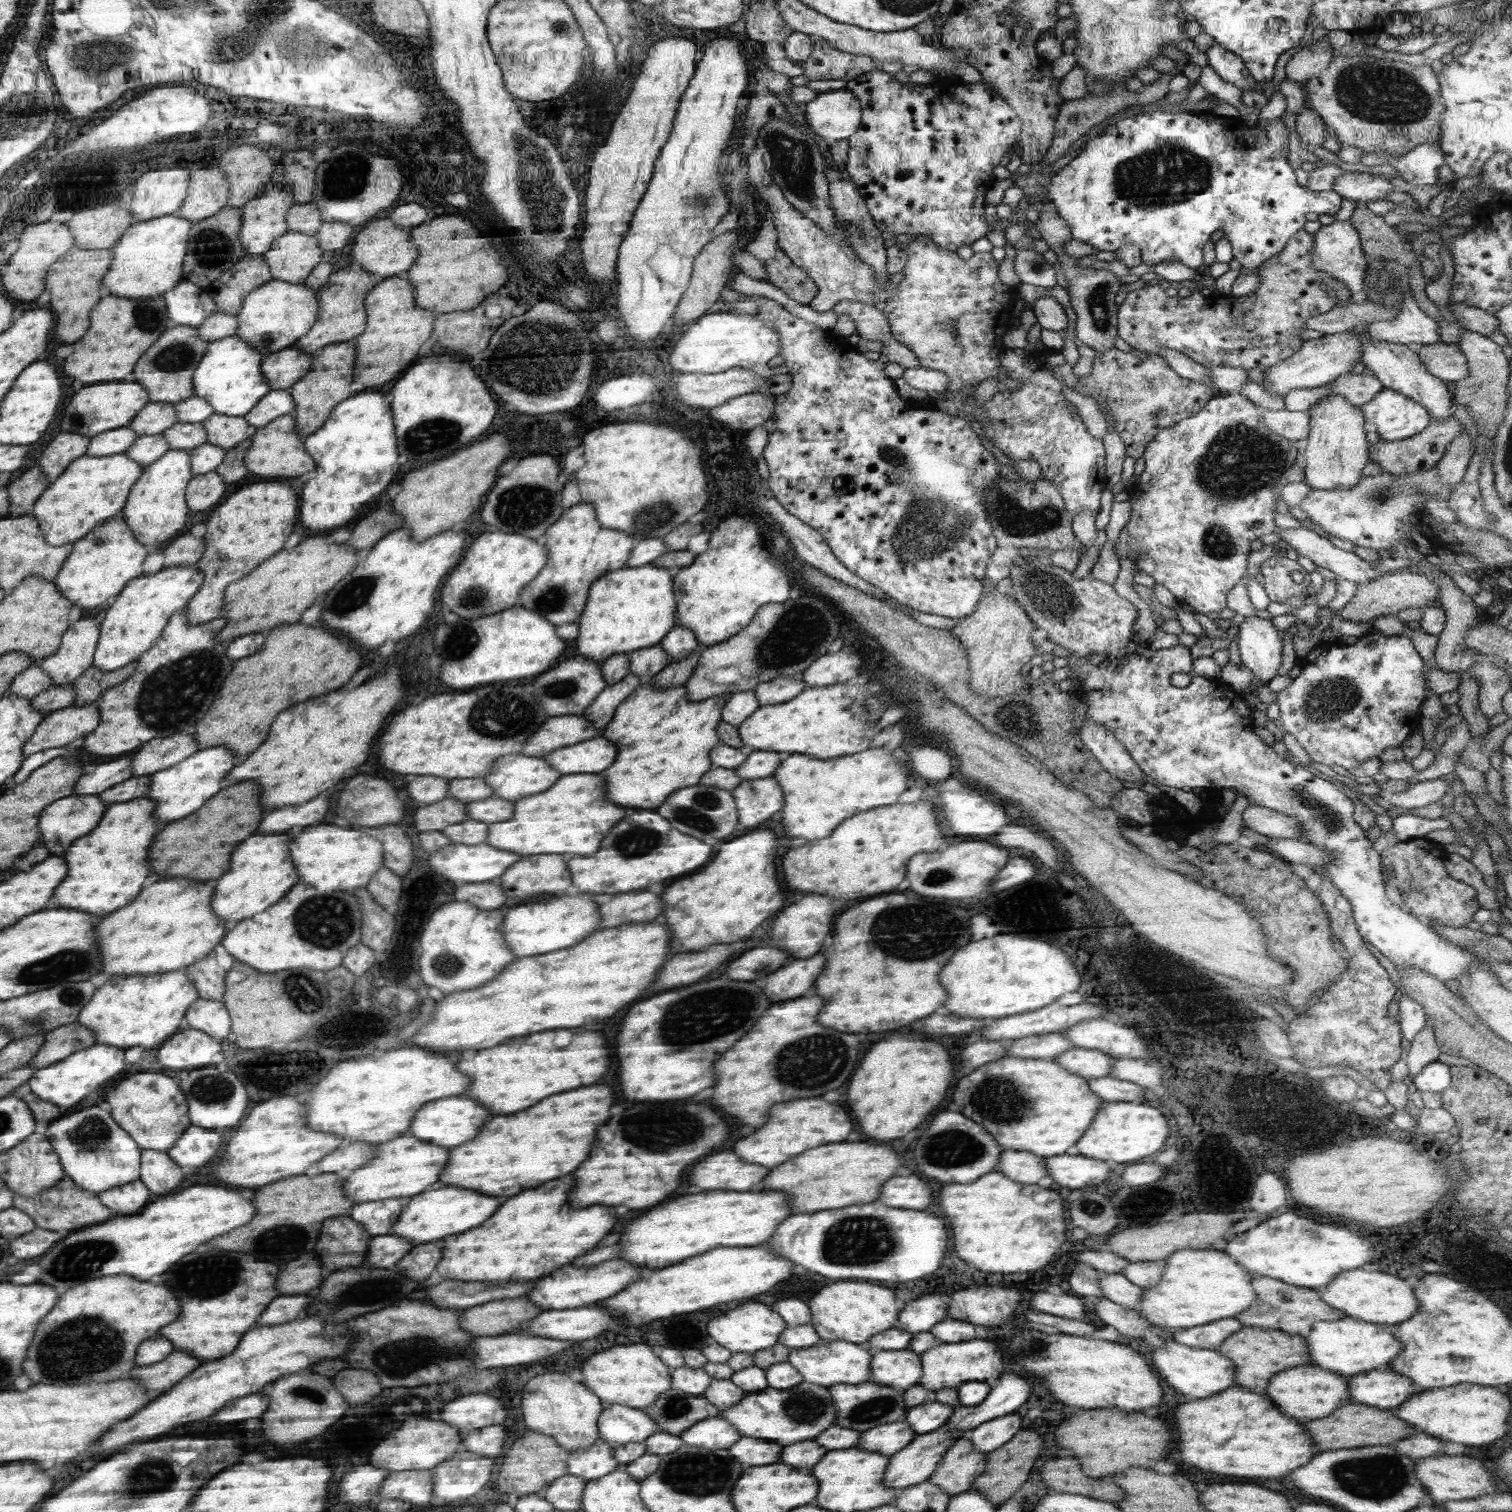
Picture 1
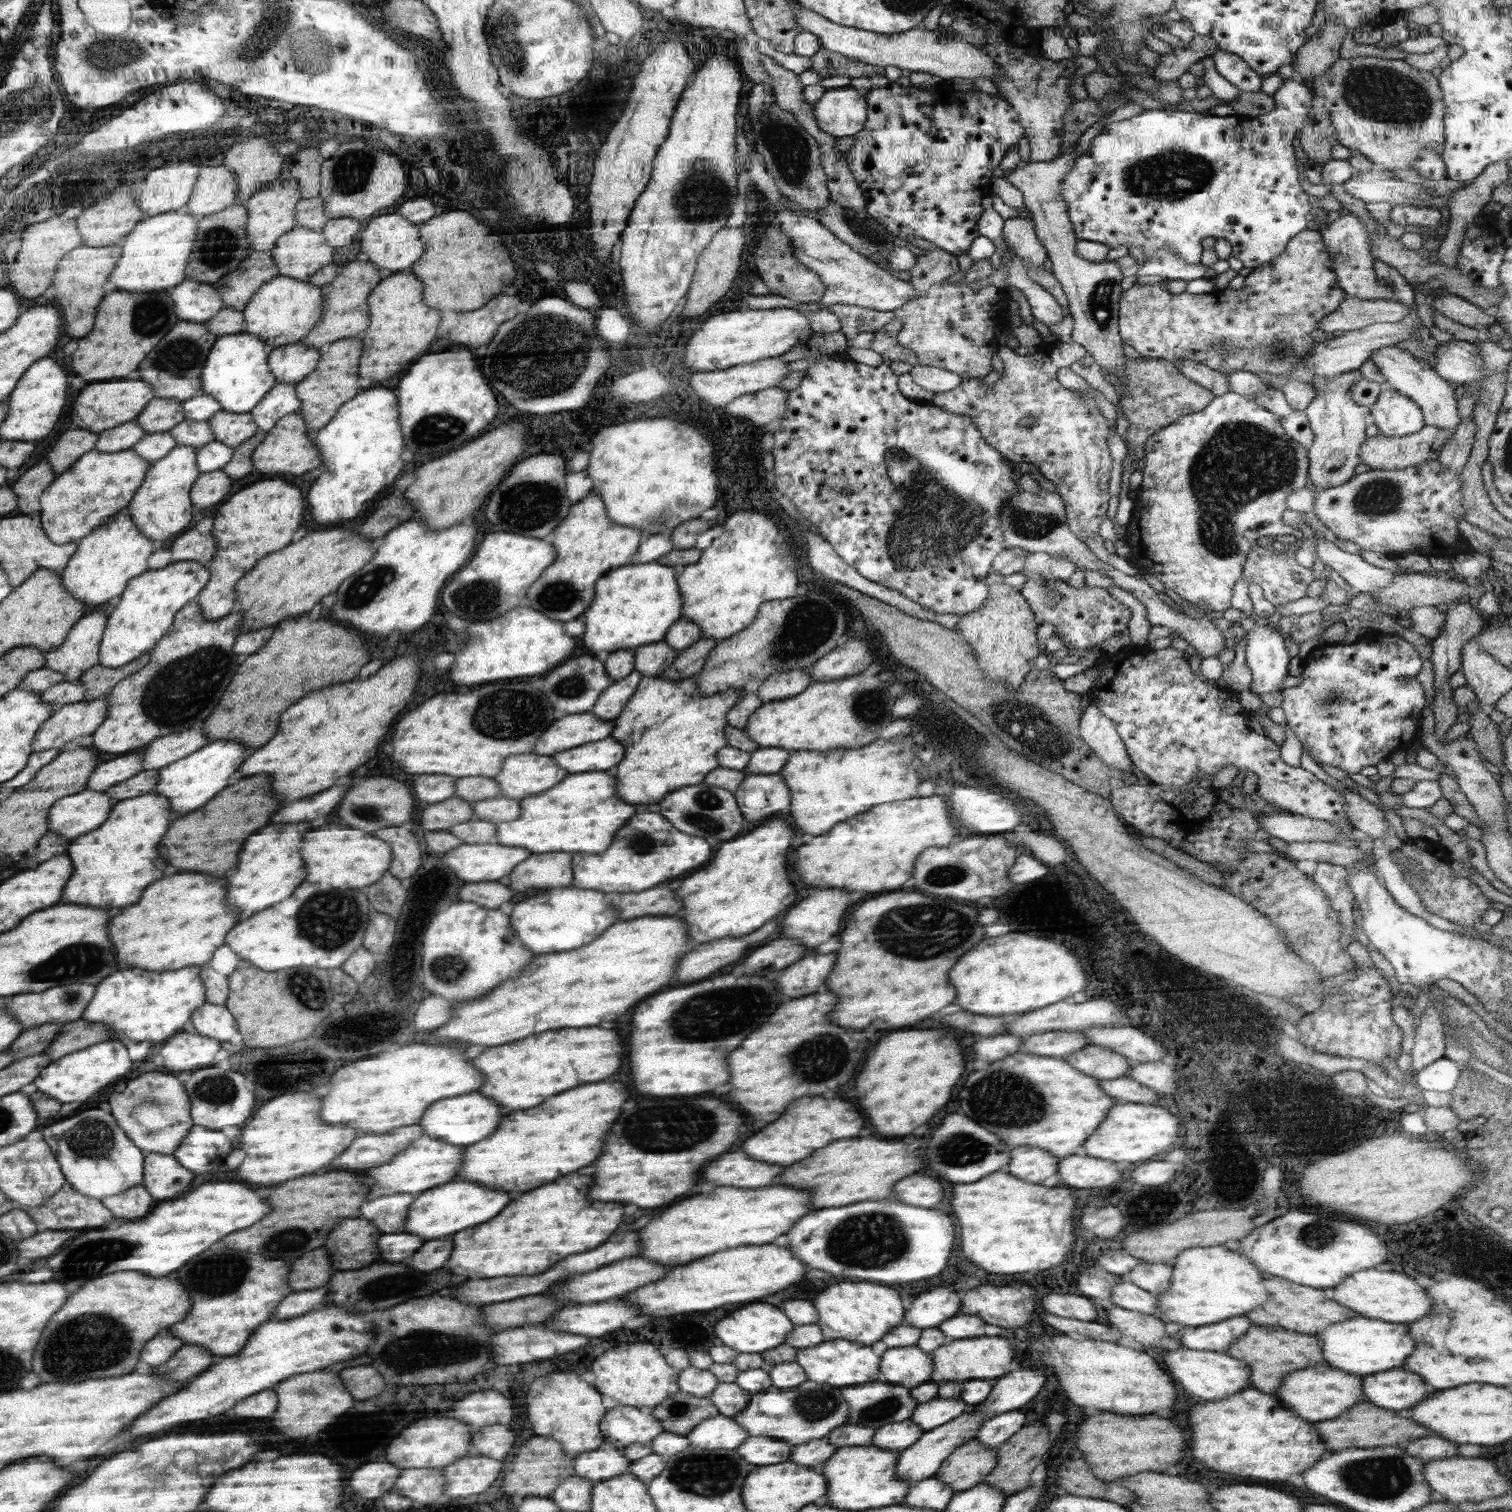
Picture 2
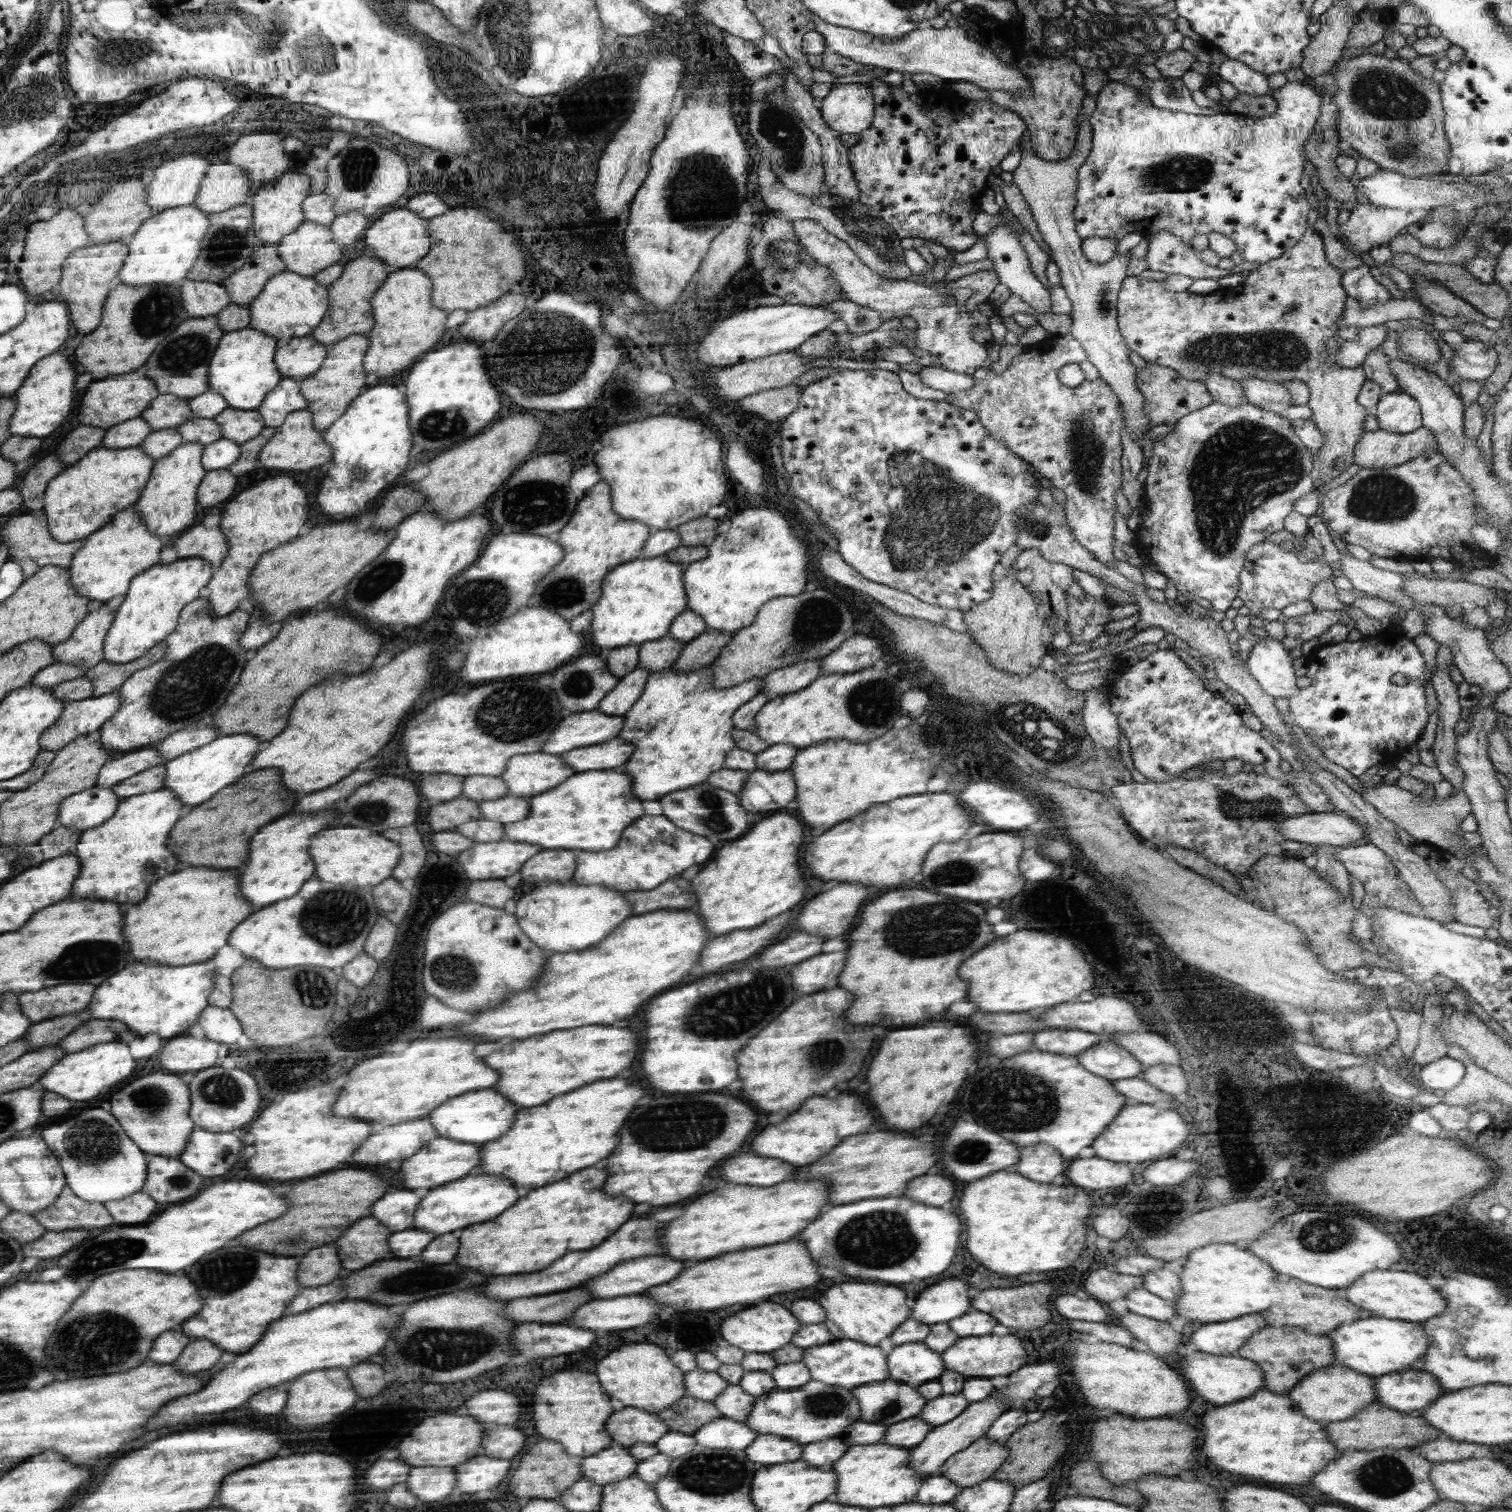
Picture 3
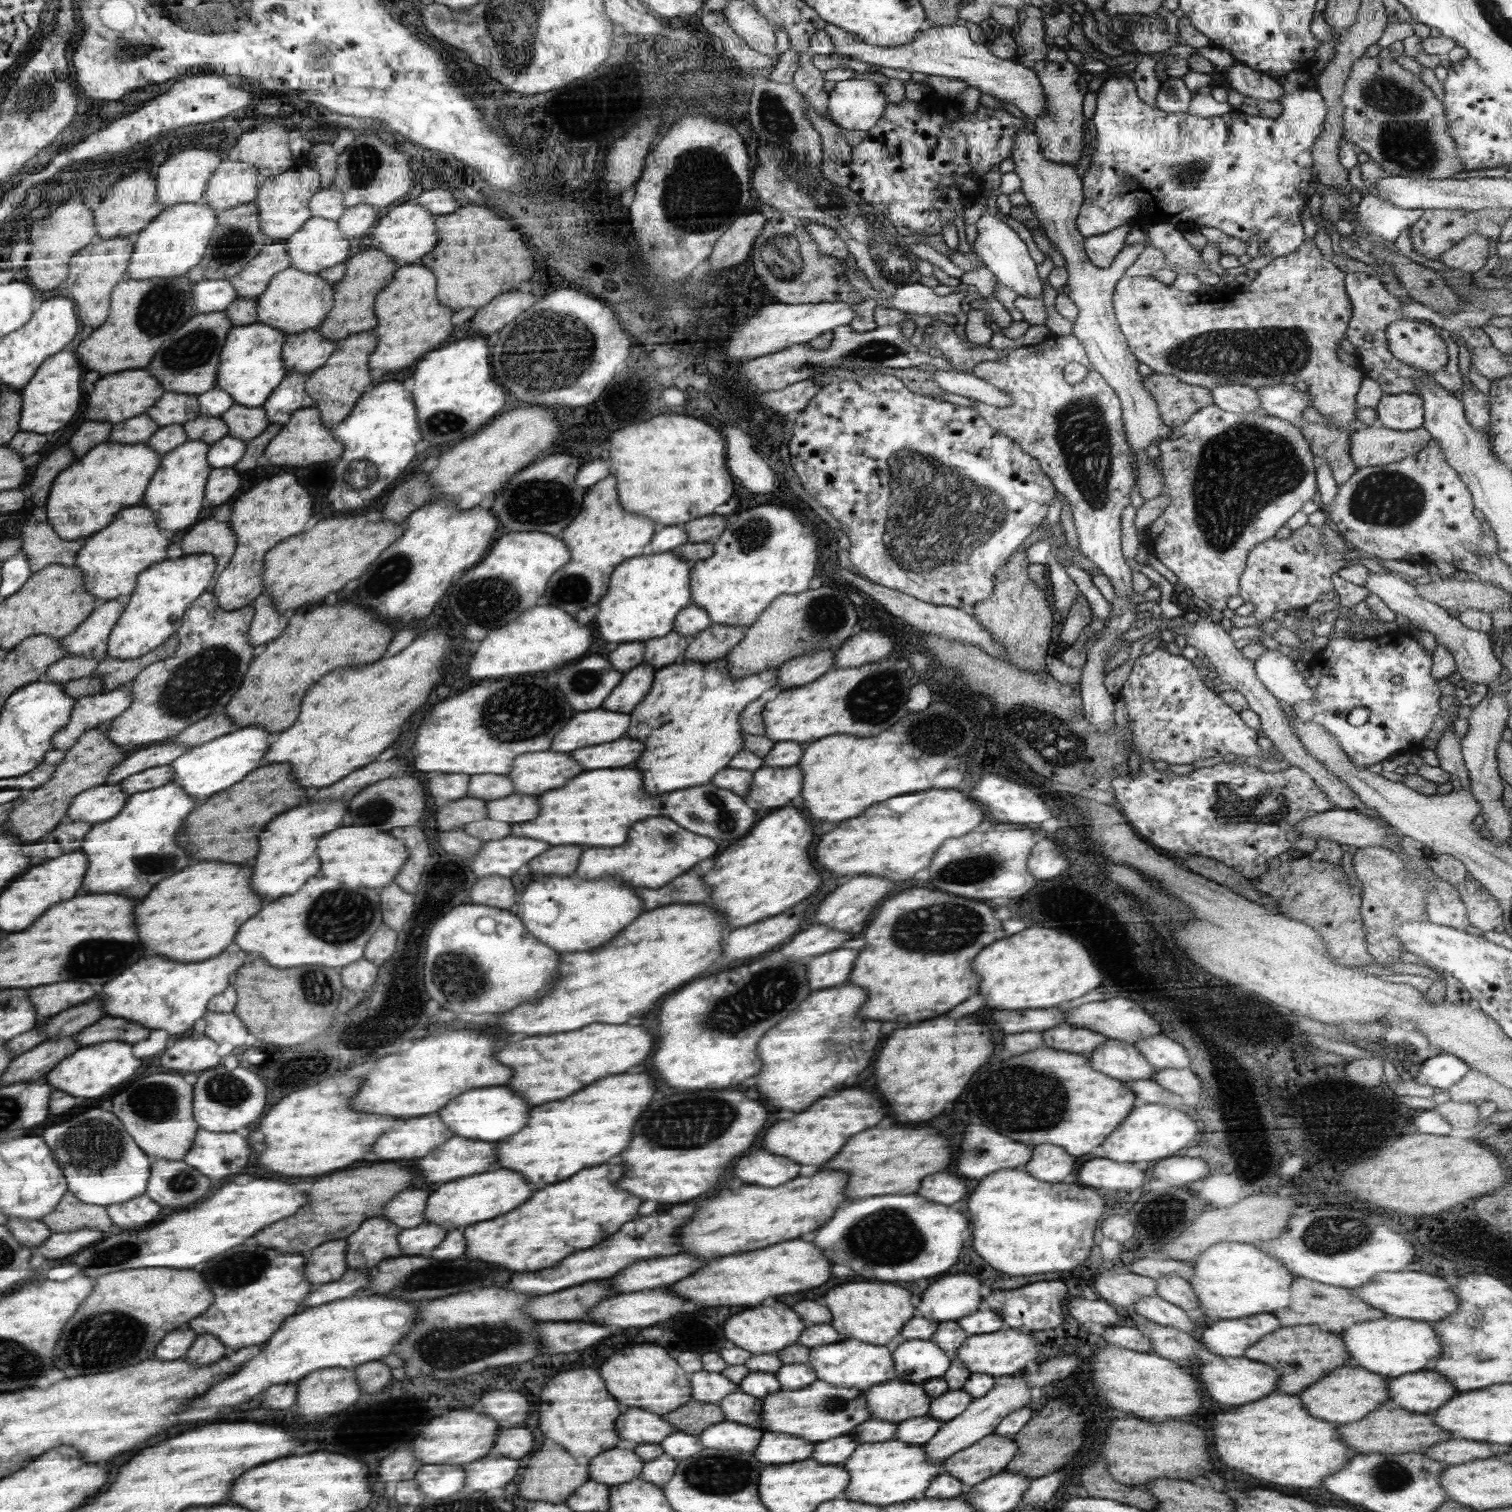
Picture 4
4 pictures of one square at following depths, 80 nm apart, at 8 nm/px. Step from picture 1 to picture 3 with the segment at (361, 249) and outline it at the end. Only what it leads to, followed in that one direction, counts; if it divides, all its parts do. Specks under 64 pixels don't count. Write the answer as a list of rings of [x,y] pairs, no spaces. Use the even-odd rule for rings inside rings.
[[[404,205],[391,210],[390,213],[378,218],[374,224],[370,224],[365,234],[366,251],[372,257],[380,258],[388,268],[416,268],[416,262],[422,256],[426,256],[432,246],[428,232],[426,220]]]

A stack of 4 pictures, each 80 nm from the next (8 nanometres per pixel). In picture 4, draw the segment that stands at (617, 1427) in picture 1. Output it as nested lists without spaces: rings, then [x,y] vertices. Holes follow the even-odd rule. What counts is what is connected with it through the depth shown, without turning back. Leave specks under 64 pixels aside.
[[[630,1408],[626,1414],[622,1414],[622,1438],[636,1444],[660,1444],[672,1432],[674,1426],[658,1414],[640,1408]]]

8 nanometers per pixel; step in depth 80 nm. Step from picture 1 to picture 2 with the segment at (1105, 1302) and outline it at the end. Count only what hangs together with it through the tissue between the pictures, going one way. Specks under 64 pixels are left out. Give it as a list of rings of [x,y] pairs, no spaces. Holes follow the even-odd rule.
[[[1114,1305],[1112,1309],[1102,1310],[1102,1320],[1116,1326],[1121,1335],[1134,1336],[1138,1342],[1148,1348],[1154,1348],[1158,1340],[1169,1336],[1166,1323],[1158,1317],[1140,1314]]]

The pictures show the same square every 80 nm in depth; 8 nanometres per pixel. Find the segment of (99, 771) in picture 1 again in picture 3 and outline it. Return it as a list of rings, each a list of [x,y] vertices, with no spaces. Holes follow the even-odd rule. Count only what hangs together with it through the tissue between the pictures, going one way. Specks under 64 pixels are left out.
[[[153,746],[132,750],[116,760],[108,762],[101,769],[97,785],[102,788],[112,789],[127,778],[140,774],[153,766],[162,765],[162,754]]]

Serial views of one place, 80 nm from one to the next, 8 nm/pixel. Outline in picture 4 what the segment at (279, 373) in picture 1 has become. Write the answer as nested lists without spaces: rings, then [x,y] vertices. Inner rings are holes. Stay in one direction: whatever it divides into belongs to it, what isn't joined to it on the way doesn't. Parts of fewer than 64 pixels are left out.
[[[318,329],[305,330],[285,337],[283,361],[286,362],[286,370],[309,375],[312,371],[321,369],[326,365],[335,350],[337,350],[337,343],[332,339],[326,338]]]

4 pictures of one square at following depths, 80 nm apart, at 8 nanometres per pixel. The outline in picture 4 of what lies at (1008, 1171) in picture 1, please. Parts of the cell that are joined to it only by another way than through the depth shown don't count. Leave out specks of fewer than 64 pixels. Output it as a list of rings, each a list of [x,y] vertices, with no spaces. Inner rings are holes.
[[[1040,1144],[1040,1146],[1034,1146],[1030,1162],[1027,1162],[1023,1168],[1038,1180],[1062,1182],[1068,1176],[1076,1174],[1076,1168],[1080,1165],[1078,1158],[1068,1154],[1060,1146]]]

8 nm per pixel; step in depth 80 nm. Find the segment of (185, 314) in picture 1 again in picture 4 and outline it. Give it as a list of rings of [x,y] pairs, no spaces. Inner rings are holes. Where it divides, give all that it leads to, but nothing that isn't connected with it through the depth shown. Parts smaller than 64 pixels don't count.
[[[229,279],[198,282],[192,290],[192,304],[198,313],[225,311],[238,299],[236,287]]]

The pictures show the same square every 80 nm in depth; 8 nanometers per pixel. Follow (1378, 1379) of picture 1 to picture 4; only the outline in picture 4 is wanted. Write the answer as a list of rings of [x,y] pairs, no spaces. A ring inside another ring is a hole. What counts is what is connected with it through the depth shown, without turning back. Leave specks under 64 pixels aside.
[[[1418,1372],[1418,1374],[1404,1374],[1400,1378],[1390,1378],[1388,1386],[1390,1386],[1390,1396],[1396,1404],[1400,1404],[1406,1410],[1412,1412],[1432,1412],[1438,1410],[1440,1406],[1444,1406],[1448,1400],[1452,1400],[1456,1396],[1456,1388],[1448,1378],[1442,1378],[1438,1372]]]

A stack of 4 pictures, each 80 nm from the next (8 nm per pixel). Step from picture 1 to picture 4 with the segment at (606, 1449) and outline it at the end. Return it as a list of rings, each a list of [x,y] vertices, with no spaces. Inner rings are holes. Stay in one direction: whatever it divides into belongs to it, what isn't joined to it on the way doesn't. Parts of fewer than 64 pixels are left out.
[[[624,1448],[606,1450],[584,1462],[588,1464],[589,1470],[594,1470],[590,1472],[589,1480],[606,1483],[609,1487],[634,1481],[634,1478],[641,1476],[646,1465],[638,1454]]]

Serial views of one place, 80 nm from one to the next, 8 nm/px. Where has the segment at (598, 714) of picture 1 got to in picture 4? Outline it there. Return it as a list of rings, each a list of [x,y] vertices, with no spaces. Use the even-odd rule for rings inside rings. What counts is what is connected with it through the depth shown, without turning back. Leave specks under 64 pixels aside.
[[[642,663],[624,674],[620,684],[606,699],[604,708],[630,713],[651,691],[655,668]]]

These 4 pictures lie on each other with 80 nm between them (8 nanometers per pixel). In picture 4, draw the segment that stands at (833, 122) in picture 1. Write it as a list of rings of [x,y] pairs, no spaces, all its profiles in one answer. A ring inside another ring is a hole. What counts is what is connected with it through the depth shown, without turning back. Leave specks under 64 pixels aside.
[[[848,79],[837,82],[835,89],[829,93],[829,119],[844,131],[867,131],[869,128],[877,126],[883,113],[881,106],[886,98],[881,86],[872,80]]]

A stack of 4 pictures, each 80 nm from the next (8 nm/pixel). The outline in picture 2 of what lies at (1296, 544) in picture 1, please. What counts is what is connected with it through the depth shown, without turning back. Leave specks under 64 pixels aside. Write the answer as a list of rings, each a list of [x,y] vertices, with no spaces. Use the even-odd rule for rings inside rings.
[[[1317,539],[1317,542],[1316,560],[1322,560],[1327,571],[1330,569],[1338,571],[1347,586],[1356,588],[1358,592],[1371,594],[1386,588],[1396,575],[1390,569],[1379,568],[1368,563],[1360,555],[1341,550],[1336,544],[1326,539]]]

